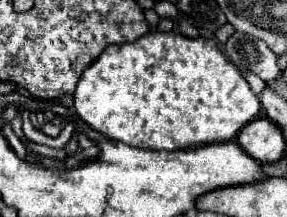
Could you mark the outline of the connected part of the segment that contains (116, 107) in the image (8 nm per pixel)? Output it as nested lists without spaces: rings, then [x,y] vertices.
[[[150,31],[134,43],[110,45],[102,51],[98,61],[94,61],[78,81],[74,109],[82,121],[108,139],[150,151],[176,151],[236,139],[238,131],[258,115],[260,101],[242,73],[222,55],[212,39],[190,39],[172,31]]]

